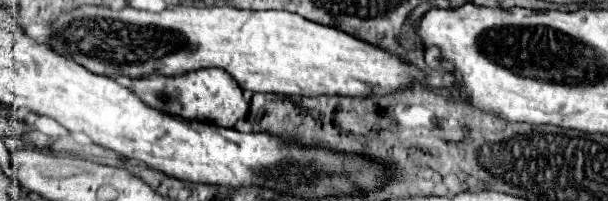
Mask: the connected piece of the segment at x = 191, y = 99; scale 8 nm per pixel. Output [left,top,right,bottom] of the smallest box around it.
[132,69,250,127]

